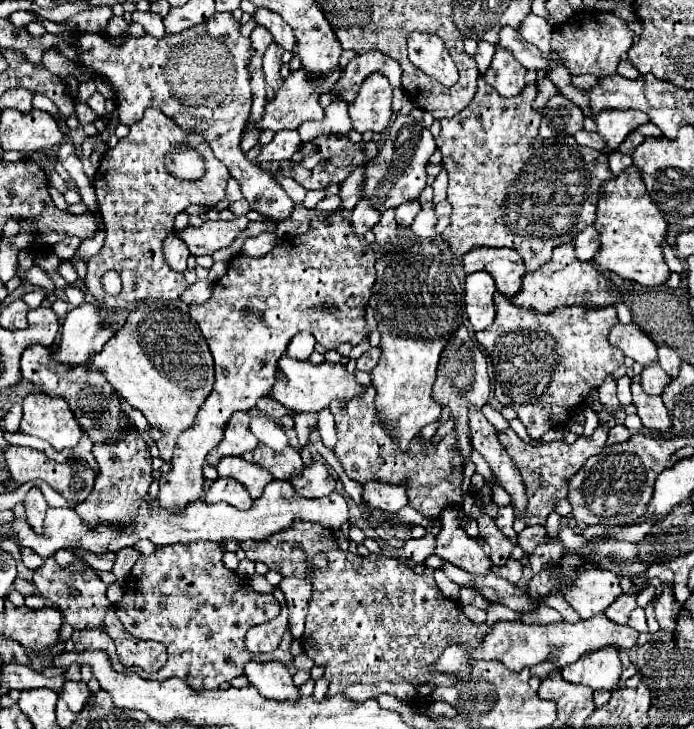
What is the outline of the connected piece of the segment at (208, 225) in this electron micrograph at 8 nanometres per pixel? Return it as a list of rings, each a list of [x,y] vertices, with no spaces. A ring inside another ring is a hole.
[[[247,216],[235,218],[233,222],[207,220],[199,228],[187,226],[185,230],[179,232],[179,236],[187,244],[187,248],[193,256],[207,256],[207,254],[211,256],[215,250],[231,246],[235,242],[235,238],[247,230],[247,226],[249,226]]]

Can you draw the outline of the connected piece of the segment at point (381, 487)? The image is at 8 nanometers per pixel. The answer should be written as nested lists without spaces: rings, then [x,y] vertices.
[[[367,482],[363,484],[363,500],[369,508],[381,508],[383,512],[397,512],[407,506],[407,492],[399,488],[399,484],[379,484]]]

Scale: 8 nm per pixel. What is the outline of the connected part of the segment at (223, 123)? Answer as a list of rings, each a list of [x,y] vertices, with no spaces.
[[[215,12],[211,20],[199,24],[195,28],[187,28],[179,34],[165,34],[161,40],[145,34],[145,36],[125,36],[123,44],[113,44],[105,34],[89,34],[89,32],[73,32],[71,46],[77,52],[77,66],[93,72],[93,76],[103,78],[111,84],[111,90],[117,94],[117,120],[125,126],[141,120],[147,108],[161,110],[171,116],[185,130],[201,130],[205,140],[211,144],[213,154],[229,168],[229,174],[241,184],[243,196],[249,206],[273,220],[289,220],[293,214],[293,200],[287,196],[283,186],[259,166],[251,164],[243,150],[239,148],[241,132],[245,128],[249,110],[251,110],[251,88],[249,88],[249,38],[243,38],[239,32],[239,22],[227,12]]]

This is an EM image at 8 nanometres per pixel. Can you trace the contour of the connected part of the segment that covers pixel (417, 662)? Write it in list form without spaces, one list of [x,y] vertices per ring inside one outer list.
[[[295,522],[293,528],[289,528],[289,530],[285,530],[285,532],[279,532],[279,534],[275,534],[275,536],[271,536],[269,540],[259,540],[259,542],[257,542],[257,540],[249,540],[249,542],[241,542],[241,548],[245,550],[247,560],[253,560],[253,562],[261,560],[261,562],[265,562],[271,570],[277,570],[281,576],[303,576],[303,572],[309,568],[309,566],[307,566],[307,558],[309,558],[309,556],[315,556],[317,552],[325,552],[325,554],[327,554],[327,566],[325,566],[323,570],[315,570],[315,568],[313,568],[313,572],[323,572],[325,576],[311,580],[311,584],[313,584],[311,616],[307,616],[305,634],[303,634],[303,638],[301,638],[303,652],[315,662],[315,666],[321,666],[321,668],[325,670],[323,678],[329,682],[327,696],[345,694],[347,698],[351,698],[351,700],[355,700],[355,702],[363,702],[363,700],[367,700],[367,698],[377,698],[379,694],[391,694],[391,696],[397,696],[399,700],[405,700],[405,702],[411,702],[411,700],[423,702],[423,700],[427,700],[427,698],[431,696],[431,692],[433,692],[437,686],[453,686],[453,684],[457,682],[457,680],[451,678],[451,676],[441,676],[441,674],[435,674],[435,672],[431,670],[431,664],[443,654],[443,648],[447,648],[449,644],[463,644],[463,646],[469,646],[469,644],[471,644],[471,646],[475,646],[475,644],[479,644],[479,642],[485,638],[485,634],[489,632],[487,622],[483,622],[483,624],[471,622],[471,620],[459,610],[459,606],[457,606],[451,598],[445,598],[445,596],[439,592],[439,588],[437,588],[437,584],[435,584],[435,580],[433,580],[431,574],[423,574],[423,576],[421,576],[421,574],[417,574],[413,568],[409,568],[407,564],[403,564],[403,562],[399,562],[399,560],[395,560],[395,558],[387,558],[387,556],[383,556],[383,554],[359,556],[359,554],[343,552],[343,550],[339,550],[339,546],[337,546],[337,542],[335,542],[335,532],[331,532],[331,530],[327,530],[327,528],[319,526],[319,524]]]

